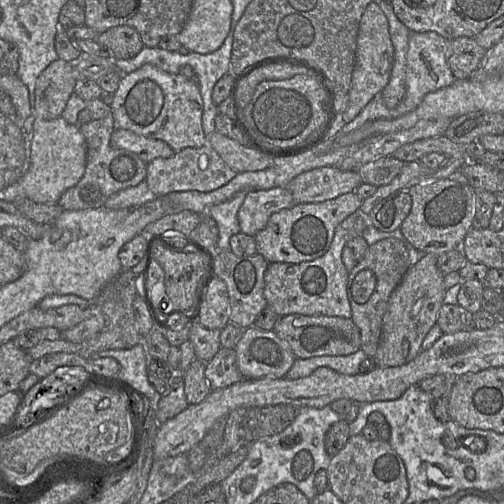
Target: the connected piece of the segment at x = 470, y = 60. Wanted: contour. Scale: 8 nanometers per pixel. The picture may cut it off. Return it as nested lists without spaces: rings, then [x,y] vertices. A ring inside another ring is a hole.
[[[459,37],[450,40],[446,59],[456,80],[469,78],[481,64],[486,51],[474,38]]]

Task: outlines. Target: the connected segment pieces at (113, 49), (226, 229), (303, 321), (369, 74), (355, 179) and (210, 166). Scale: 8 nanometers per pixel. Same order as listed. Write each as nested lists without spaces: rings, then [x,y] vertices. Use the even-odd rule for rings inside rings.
[[[116,26],[98,34],[96,41],[103,45],[113,60],[131,59],[143,48],[140,34],[131,26]]]
[[[240,191],[227,201],[214,205],[208,209],[206,214],[216,221],[219,229],[216,250],[231,251],[230,238],[241,232],[238,221],[238,211],[248,192],[250,191]]]
[[[292,314],[280,317],[273,331],[289,344],[297,359],[350,355],[357,352],[361,346],[360,331],[349,318]]]
[[[372,1],[366,7],[360,21],[354,69],[348,91],[349,101],[347,109],[339,114],[340,121],[351,122],[377,93],[381,93],[389,82],[393,62],[394,47],[390,39],[388,20],[379,5]]]
[[[320,167],[296,176],[286,188],[297,204],[321,203],[353,192],[361,184],[361,176],[355,170],[341,171],[336,167]]]
[[[207,143],[199,148],[185,148],[169,158],[156,158],[148,163],[146,182],[155,196],[172,192],[213,191],[232,180],[238,173]]]

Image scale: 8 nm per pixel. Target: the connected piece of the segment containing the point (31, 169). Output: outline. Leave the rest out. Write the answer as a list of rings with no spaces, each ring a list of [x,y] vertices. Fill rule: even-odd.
[[[62,116],[54,120],[35,118],[33,136],[24,175],[3,196],[12,202],[27,198],[35,203],[58,204],[61,195],[83,177],[87,161],[87,142],[78,125],[69,124]]]

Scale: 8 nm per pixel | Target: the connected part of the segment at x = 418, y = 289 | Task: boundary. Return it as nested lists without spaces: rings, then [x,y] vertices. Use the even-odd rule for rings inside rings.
[[[425,254],[415,265],[411,266],[399,285],[392,292],[382,322],[382,332],[379,347],[374,359],[377,367],[395,367],[409,363],[421,351],[422,343],[430,329],[437,322],[438,313],[442,307],[446,290],[443,285],[444,274],[437,267],[438,256]]]

